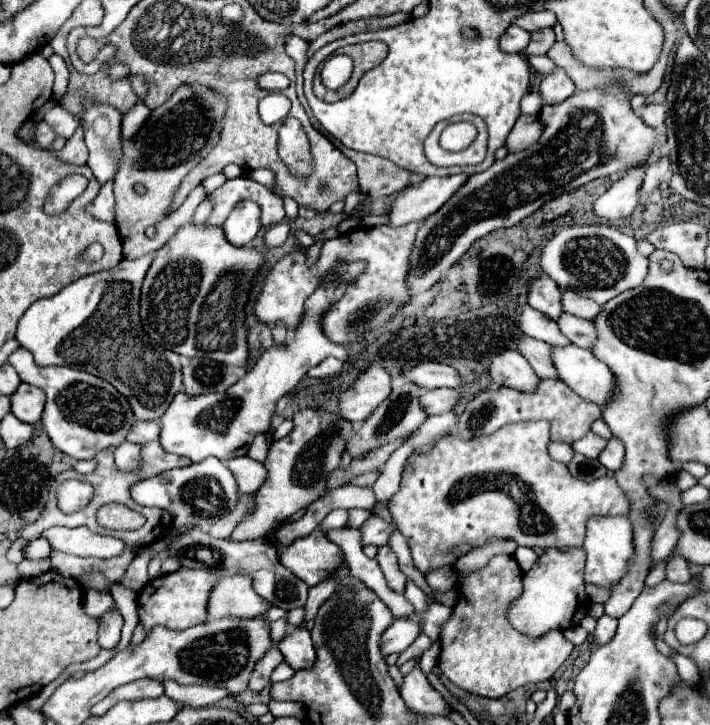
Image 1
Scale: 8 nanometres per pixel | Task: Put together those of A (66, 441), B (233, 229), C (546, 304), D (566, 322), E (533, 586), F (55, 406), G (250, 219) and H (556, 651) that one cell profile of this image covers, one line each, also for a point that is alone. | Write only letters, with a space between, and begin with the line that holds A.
A F
B G
C
D
E
H

